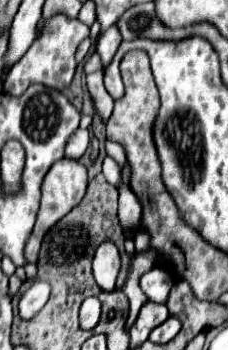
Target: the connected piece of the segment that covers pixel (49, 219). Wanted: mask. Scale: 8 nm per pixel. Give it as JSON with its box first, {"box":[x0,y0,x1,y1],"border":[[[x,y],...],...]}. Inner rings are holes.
{"box":[24,159,88,263],"border":[[[60,159],[56,161],[50,171],[46,173],[44,181],[42,181],[42,203],[40,203],[40,211],[38,211],[38,219],[36,219],[36,225],[34,225],[34,231],[26,243],[26,249],[24,249],[24,257],[28,263],[36,263],[38,259],[38,251],[40,251],[40,243],[42,243],[42,237],[46,235],[46,231],[56,223],[60,221],[68,211],[72,211],[84,197],[86,193],[86,185],[88,185],[88,175],[86,175],[86,167],[80,165],[78,161],[68,161],[68,159]]]}

